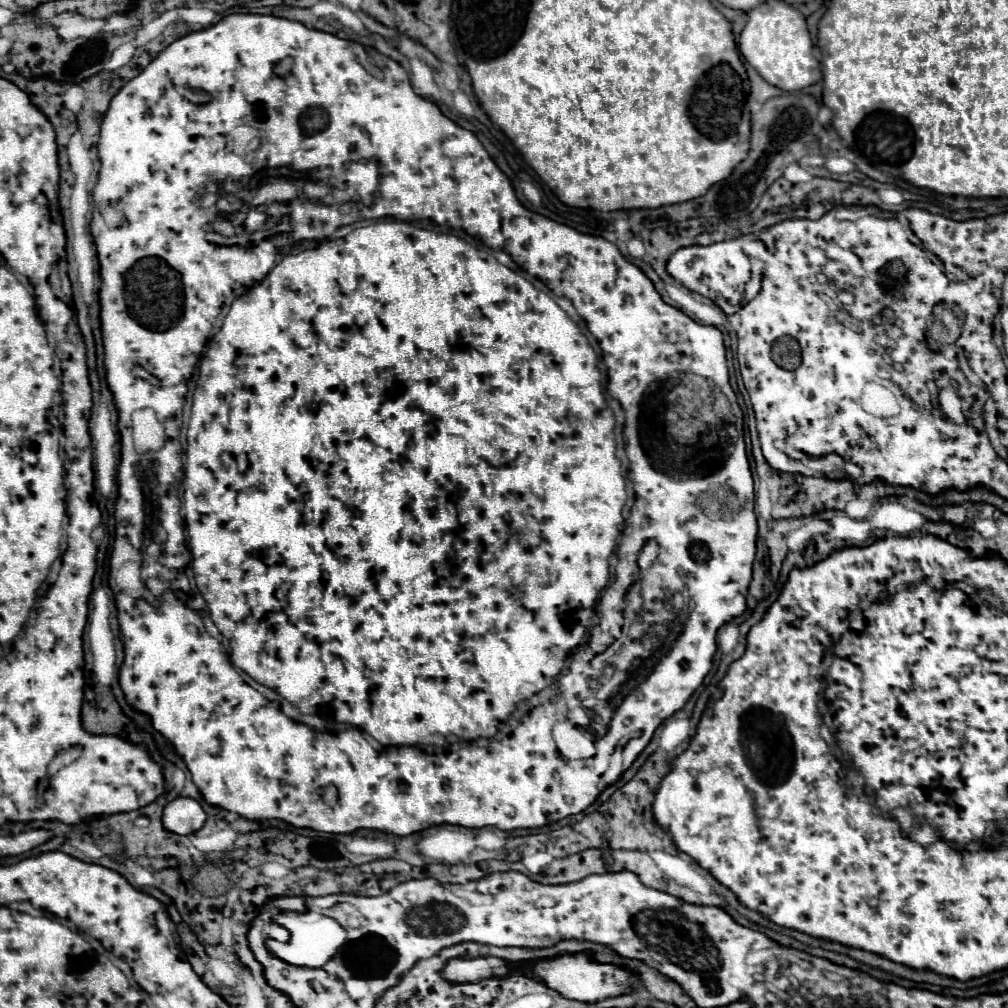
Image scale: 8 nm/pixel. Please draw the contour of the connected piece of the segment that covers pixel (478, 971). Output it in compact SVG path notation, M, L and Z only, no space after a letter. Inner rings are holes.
M474 958L474 960L450 960L442 970L442 976L448 982L480 982L488 976L504 976L510 972L510 966L500 958Z

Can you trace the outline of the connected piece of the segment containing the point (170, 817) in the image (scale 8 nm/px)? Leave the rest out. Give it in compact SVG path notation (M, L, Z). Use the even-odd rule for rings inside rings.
M178 796L166 804L162 816L164 828L176 834L194 834L206 822L206 812L194 798Z

